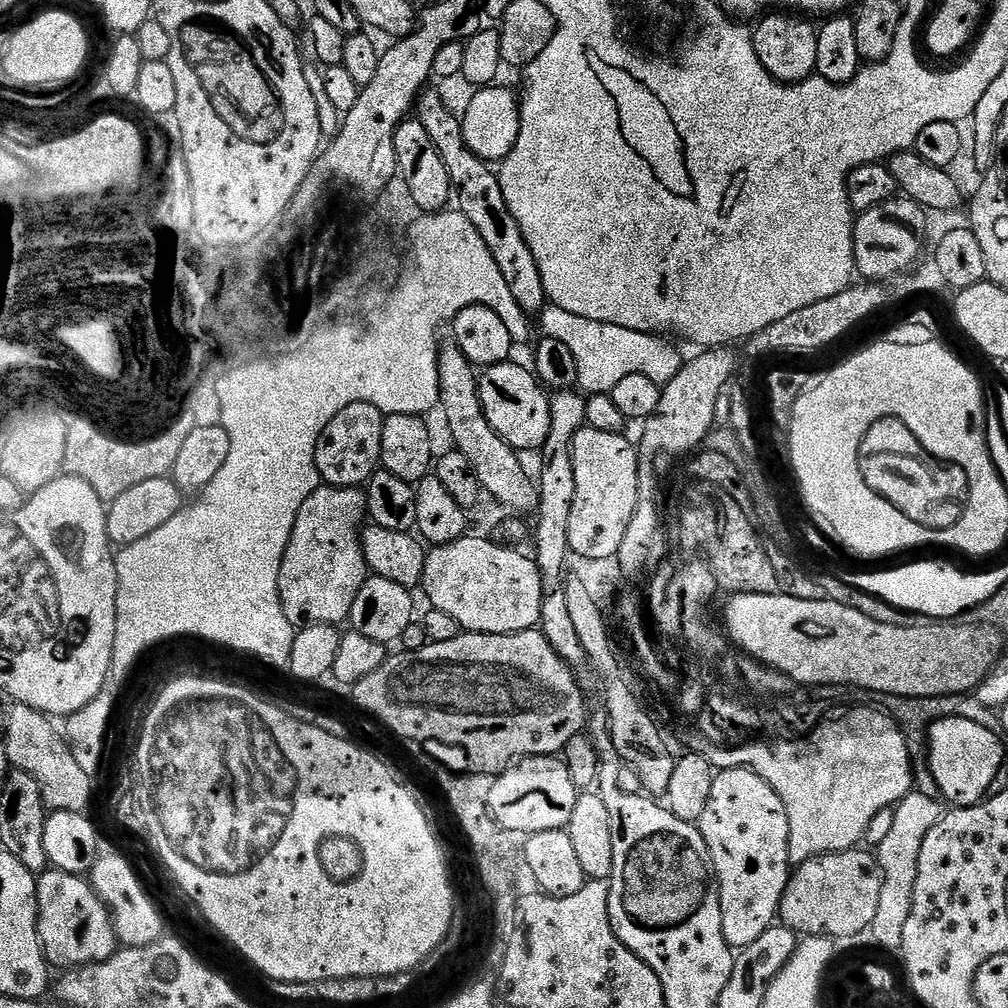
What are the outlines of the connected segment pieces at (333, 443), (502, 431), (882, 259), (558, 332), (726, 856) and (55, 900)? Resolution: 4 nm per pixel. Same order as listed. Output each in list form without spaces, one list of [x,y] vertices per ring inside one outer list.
[[[358,402],[354,406],[346,406],[346,410],[326,426],[316,447],[316,465],[321,481],[327,487],[360,488],[367,485],[381,467],[384,421],[385,415],[376,404]]]
[[[505,362],[479,373],[482,410],[493,430],[510,447],[521,454],[543,449],[550,434],[550,406],[552,401],[543,384],[531,371],[520,364]]]
[[[893,198],[886,204],[880,204],[859,213],[852,225],[854,234],[854,258],[859,275],[888,276],[900,271],[906,264],[912,264],[912,256],[916,256],[916,242],[921,238],[920,205],[904,198]]]
[[[553,304],[545,307],[540,319],[542,334],[567,346],[570,354],[574,354],[574,362],[578,362],[578,385],[588,394],[611,394],[624,378],[630,378],[632,374],[642,374],[650,378],[650,382],[663,386],[678,376],[686,363],[685,357],[680,357],[679,350],[672,345],[675,343],[650,332],[626,330],[626,326],[580,318]]]
[[[726,768],[716,772],[714,778],[714,786],[710,786],[710,802],[706,802],[706,810],[702,812],[702,818],[698,822],[698,827],[702,838],[706,842],[706,846],[710,850],[710,858],[712,859],[712,870],[716,877],[716,887],[720,890],[720,905],[722,906],[722,934],[726,938],[726,942],[733,950],[739,950],[750,946],[750,942],[754,942],[758,938],[762,938],[762,934],[766,929],[773,927],[774,921],[777,919],[780,911],[780,899],[788,885],[790,875],[790,861],[788,858],[788,839],[790,838],[790,822],[786,818],[786,806],[782,806],[782,798],[778,798],[776,791],[763,780],[751,768]]]
[[[54,867],[36,877],[36,901],[38,902],[38,938],[53,969],[75,970],[88,964],[108,960],[118,951],[112,914],[104,905],[104,899],[93,889],[84,876],[75,876]]]

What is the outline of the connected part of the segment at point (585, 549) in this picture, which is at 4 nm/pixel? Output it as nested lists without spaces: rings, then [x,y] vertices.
[[[585,426],[572,439],[574,502],[570,512],[570,549],[583,558],[616,556],[640,501],[642,465],[627,435]]]

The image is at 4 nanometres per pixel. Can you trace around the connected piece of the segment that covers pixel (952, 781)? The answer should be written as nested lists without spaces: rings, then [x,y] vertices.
[[[962,717],[940,719],[931,725],[928,731],[930,758],[926,763],[942,792],[942,798],[951,807],[969,808],[980,804],[989,795],[1004,762],[1004,746],[999,736],[997,731]]]

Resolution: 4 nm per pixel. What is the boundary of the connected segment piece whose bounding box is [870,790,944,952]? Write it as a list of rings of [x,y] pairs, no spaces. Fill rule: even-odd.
[[[912,791],[900,801],[894,810],[893,825],[886,834],[885,841],[876,846],[876,857],[881,872],[882,890],[879,894],[878,909],[870,929],[876,945],[892,952],[899,951],[902,942],[902,932],[910,916],[913,906],[914,883],[917,881],[919,855],[926,834],[936,825],[944,813],[944,806],[940,800],[923,796]]]

